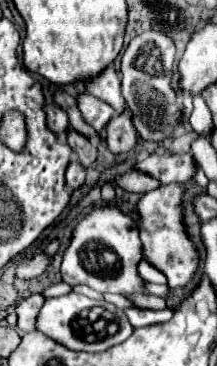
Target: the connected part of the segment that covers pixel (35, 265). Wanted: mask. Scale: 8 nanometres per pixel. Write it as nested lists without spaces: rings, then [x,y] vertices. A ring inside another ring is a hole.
[[[36,254],[30,262],[20,264],[20,266],[16,268],[16,276],[18,276],[18,278],[24,278],[24,280],[28,280],[28,278],[38,278],[40,274],[46,272],[46,268],[48,268],[50,264],[52,264],[52,256],[48,256],[48,254]]]

